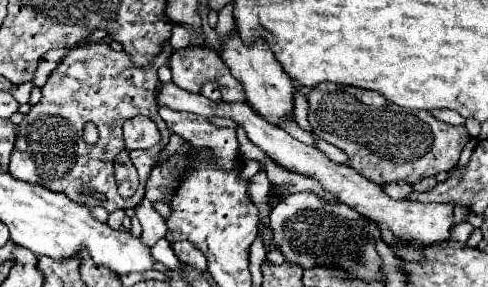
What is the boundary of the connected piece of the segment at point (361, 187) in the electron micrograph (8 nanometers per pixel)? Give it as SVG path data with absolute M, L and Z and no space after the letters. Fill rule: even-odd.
M166 82L160 84L158 88L158 104L166 106L170 110L186 110L186 112L194 112L198 116L224 116L224 118L232 118L234 122L242 124L248 138L260 146L274 162L278 162L282 168L310 176L314 180L318 180L326 192L334 194L340 202L356 208L360 214L368 216L370 220L374 220L378 224L378 228L382 230L382 240L396 250L406 262L420 262L422 254L426 248L446 242L450 238L450 226L452 226L452 208L450 202L446 204L424 204L424 202L412 202L412 200L392 200L382 186L370 182L368 178L364 178L362 174L358 174L354 168L346 166L346 164L334 164L330 158L326 158L326 154L322 154L320 150L316 150L314 146L302 144L296 138L292 138L288 132L284 132L282 128L266 122L264 118L260 118L248 104L214 104L208 98L204 98L202 94L192 94L186 92L182 88L178 88L174 82Z

